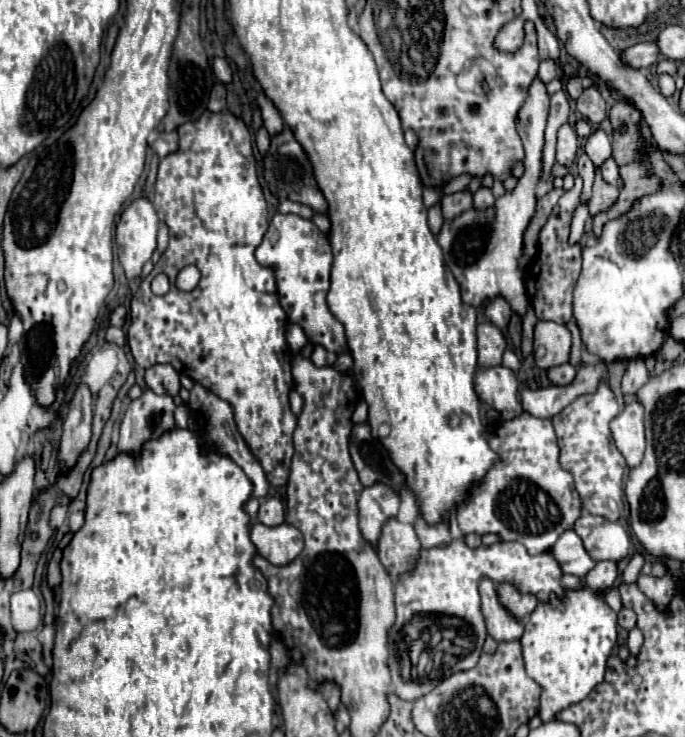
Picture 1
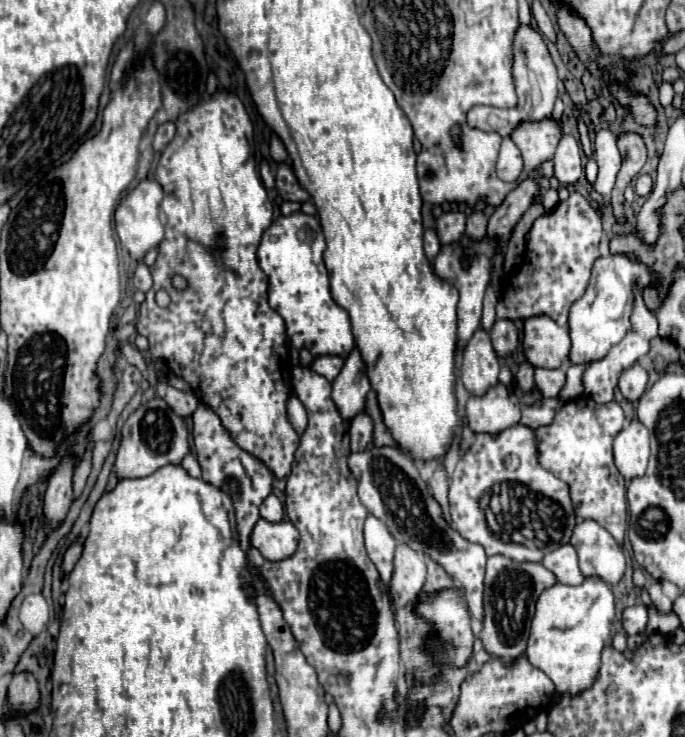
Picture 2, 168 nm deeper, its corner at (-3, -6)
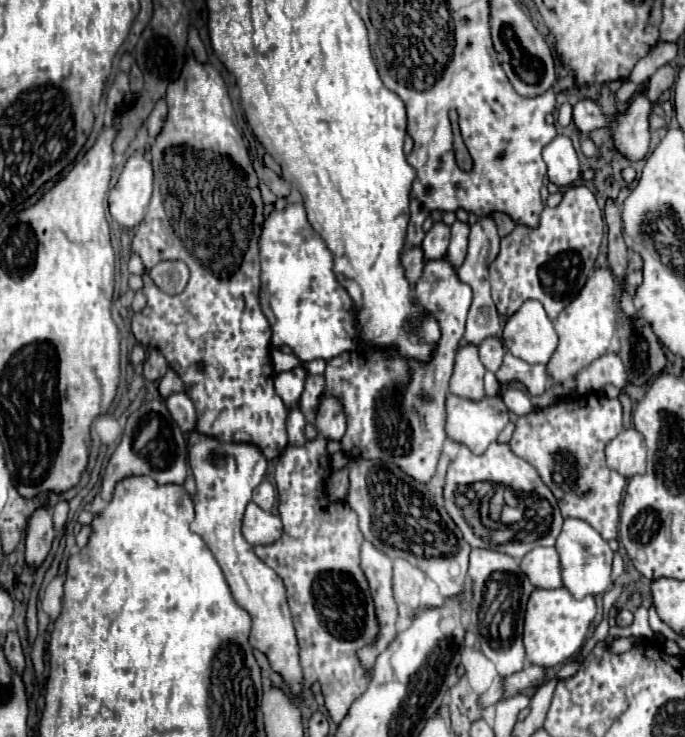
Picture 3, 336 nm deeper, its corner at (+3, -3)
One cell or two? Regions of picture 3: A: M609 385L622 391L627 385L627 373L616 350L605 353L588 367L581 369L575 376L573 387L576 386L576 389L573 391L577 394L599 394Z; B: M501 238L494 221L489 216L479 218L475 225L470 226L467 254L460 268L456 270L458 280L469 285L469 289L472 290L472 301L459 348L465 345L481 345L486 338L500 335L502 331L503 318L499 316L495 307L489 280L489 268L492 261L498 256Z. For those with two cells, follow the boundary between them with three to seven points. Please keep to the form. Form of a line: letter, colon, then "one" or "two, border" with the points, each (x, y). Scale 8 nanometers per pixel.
A: one
B: one

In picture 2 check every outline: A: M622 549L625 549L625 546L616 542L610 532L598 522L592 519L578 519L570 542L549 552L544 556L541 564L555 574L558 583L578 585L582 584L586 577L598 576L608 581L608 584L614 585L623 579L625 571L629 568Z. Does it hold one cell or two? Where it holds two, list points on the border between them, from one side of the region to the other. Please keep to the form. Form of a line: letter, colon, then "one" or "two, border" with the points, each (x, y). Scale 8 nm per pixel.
A: two, border (568, 543), (575, 549), (579, 569), (586, 576)

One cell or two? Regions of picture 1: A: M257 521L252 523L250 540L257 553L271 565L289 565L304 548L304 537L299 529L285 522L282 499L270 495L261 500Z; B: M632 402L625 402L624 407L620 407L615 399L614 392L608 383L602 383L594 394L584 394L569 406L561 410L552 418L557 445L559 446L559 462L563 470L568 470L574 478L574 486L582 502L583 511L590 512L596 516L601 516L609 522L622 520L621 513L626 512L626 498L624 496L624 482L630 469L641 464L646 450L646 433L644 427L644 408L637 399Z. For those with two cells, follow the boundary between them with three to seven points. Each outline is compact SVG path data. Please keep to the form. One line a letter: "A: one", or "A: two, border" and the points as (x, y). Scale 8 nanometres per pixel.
A: two, border (257, 521), (266, 525), (276, 525), (284, 521)
B: two, border (622, 407), (621, 411), (609, 423), (609, 431), (616, 449), (622, 455), (629, 469)

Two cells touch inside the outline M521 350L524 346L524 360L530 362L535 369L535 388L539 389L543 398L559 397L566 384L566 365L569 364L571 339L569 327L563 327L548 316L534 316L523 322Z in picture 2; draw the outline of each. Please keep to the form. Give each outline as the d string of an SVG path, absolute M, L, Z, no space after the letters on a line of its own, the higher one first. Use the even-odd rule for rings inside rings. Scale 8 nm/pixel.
M534 316L527 318L523 322L524 330L522 332L521 350L524 346L524 360L530 362L535 368L556 369L566 367L569 364L569 355L571 350L571 339L569 327L563 327L548 316Z
M563 367L556 369L535 368L535 388L539 389L543 398L559 397L566 384Z

